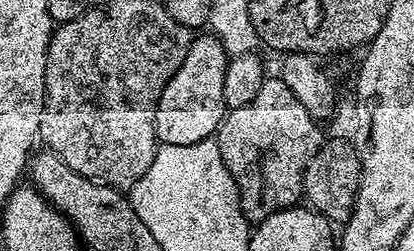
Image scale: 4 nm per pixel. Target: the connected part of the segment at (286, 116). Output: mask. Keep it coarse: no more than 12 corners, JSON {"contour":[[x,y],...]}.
{"contour":[[269,77],[214,137],[259,224],[304,198],[326,134]]}

